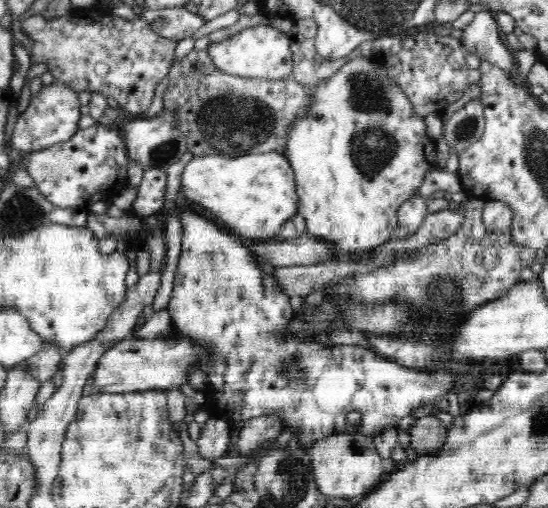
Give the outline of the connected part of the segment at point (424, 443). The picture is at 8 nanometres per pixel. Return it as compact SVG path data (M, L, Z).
M433 414L418 418L410 427L410 446L418 455L431 455L437 452L446 439L447 427Z

